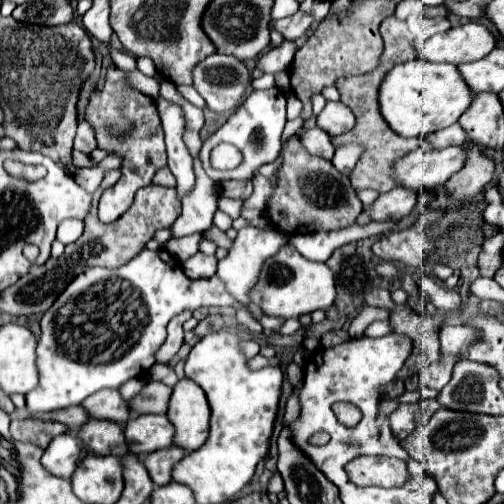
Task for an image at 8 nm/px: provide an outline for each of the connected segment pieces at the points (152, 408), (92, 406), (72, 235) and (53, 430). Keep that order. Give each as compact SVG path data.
M148 382L138 396L130 400L132 416L136 414L166 414L172 388L162 382Z
M100 390L88 396L88 400L84 400L84 408L92 412L92 418L114 420L118 424L126 424L130 420L130 404L118 390Z
M70 218L70 220L64 220L60 226L58 226L58 240L62 244L72 244L84 230L84 222L82 220L76 220L76 218Z
M26 418L26 420L12 420L10 424L10 434L14 440L22 442L34 442L42 448L46 448L52 438L64 434L68 428L60 422L44 422L38 418Z

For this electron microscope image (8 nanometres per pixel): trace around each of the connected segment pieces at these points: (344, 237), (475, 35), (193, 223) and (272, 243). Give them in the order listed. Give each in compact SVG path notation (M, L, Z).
M371 221L366 226L354 224L352 228L342 228L336 232L310 232L310 234L296 234L290 244L308 260L314 262L326 262L328 256L334 252L334 248L340 248L348 242L364 240L373 236L381 236L389 233L398 222Z
M468 22L436 34L418 46L418 56L430 62L464 64L488 56L496 48L496 36L480 22Z
M194 160L194 172L196 172L196 186L182 202L186 204L186 210L172 224L174 238L188 236L192 232L204 232L212 226L218 190L216 190L216 184L204 174L200 160Z
M246 226L238 230L238 236L234 240L234 248L230 248L228 256L218 262L218 276L228 284L228 292L232 292L234 298L238 298L242 304L250 304L250 290L258 282L260 268L266 258L276 254L276 250L284 244L286 240L280 240L280 234L276 230L258 230L254 226Z

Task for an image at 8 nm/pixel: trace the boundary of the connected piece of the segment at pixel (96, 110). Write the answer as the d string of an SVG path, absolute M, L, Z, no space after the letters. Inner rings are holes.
M110 68L104 88L92 94L90 106L86 110L88 122L96 126L98 148L108 150L110 154L120 154L124 158L122 178L110 190L102 192L100 208L98 208L98 216L102 222L118 220L130 208L136 190L152 184L152 176L158 172L158 168L166 166L164 132L156 110L156 102L140 92L128 90L122 78L124 78L122 70Z

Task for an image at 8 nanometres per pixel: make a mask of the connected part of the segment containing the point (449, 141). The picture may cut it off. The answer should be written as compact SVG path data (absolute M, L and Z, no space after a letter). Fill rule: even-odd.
M452 124L440 132L432 132L432 136L424 138L432 148L446 148L446 146L456 146L466 140L466 130L460 124Z

